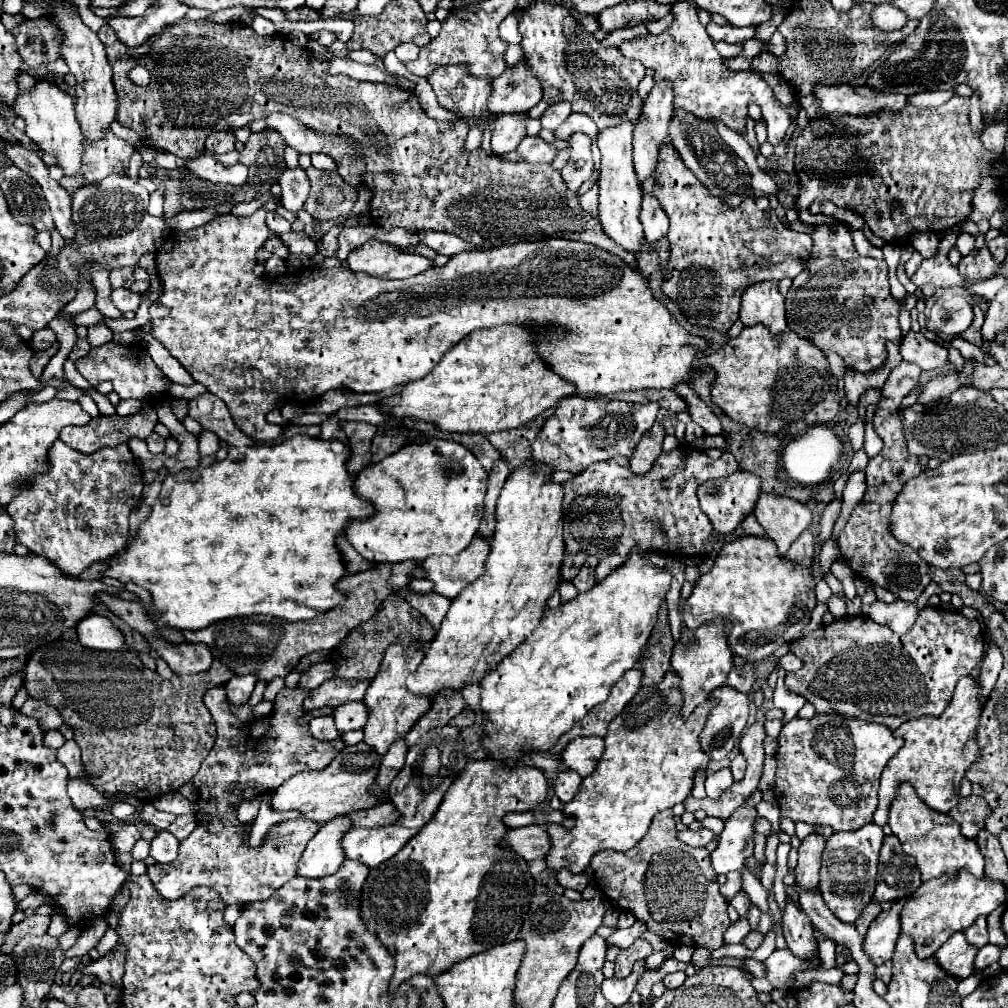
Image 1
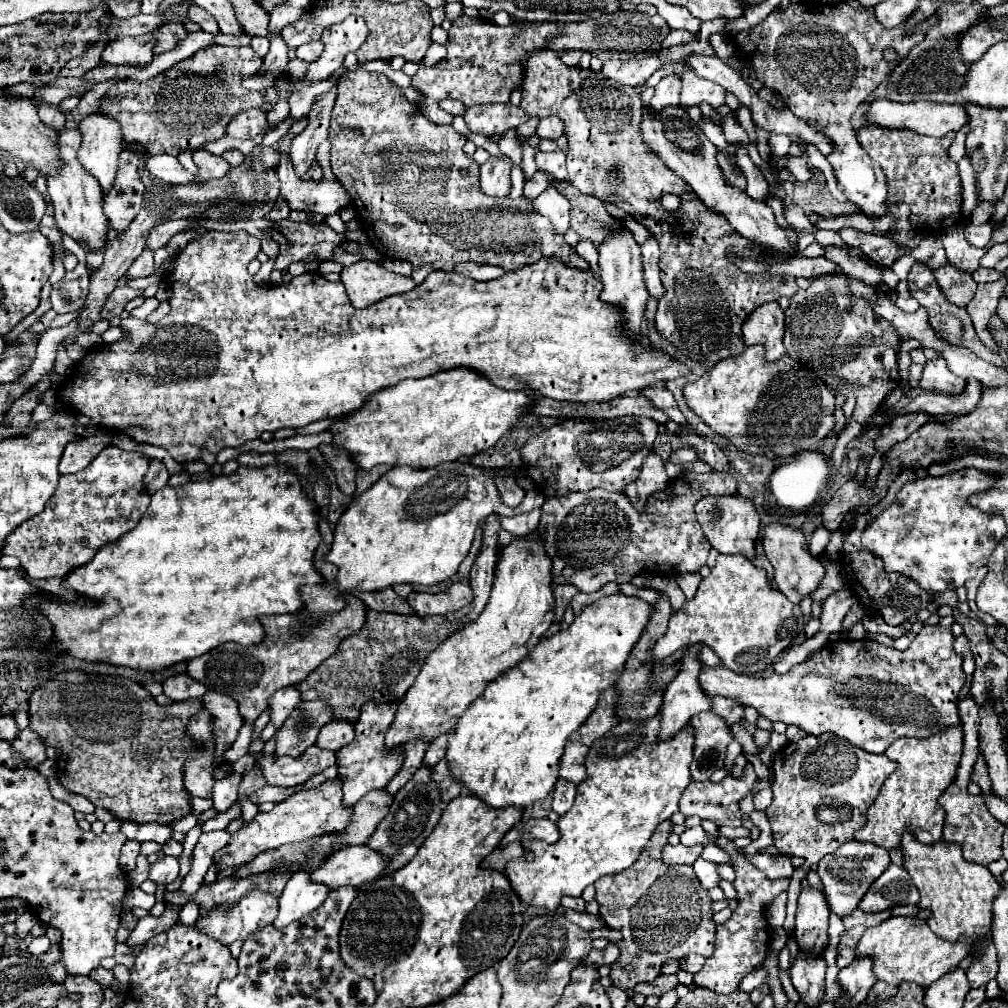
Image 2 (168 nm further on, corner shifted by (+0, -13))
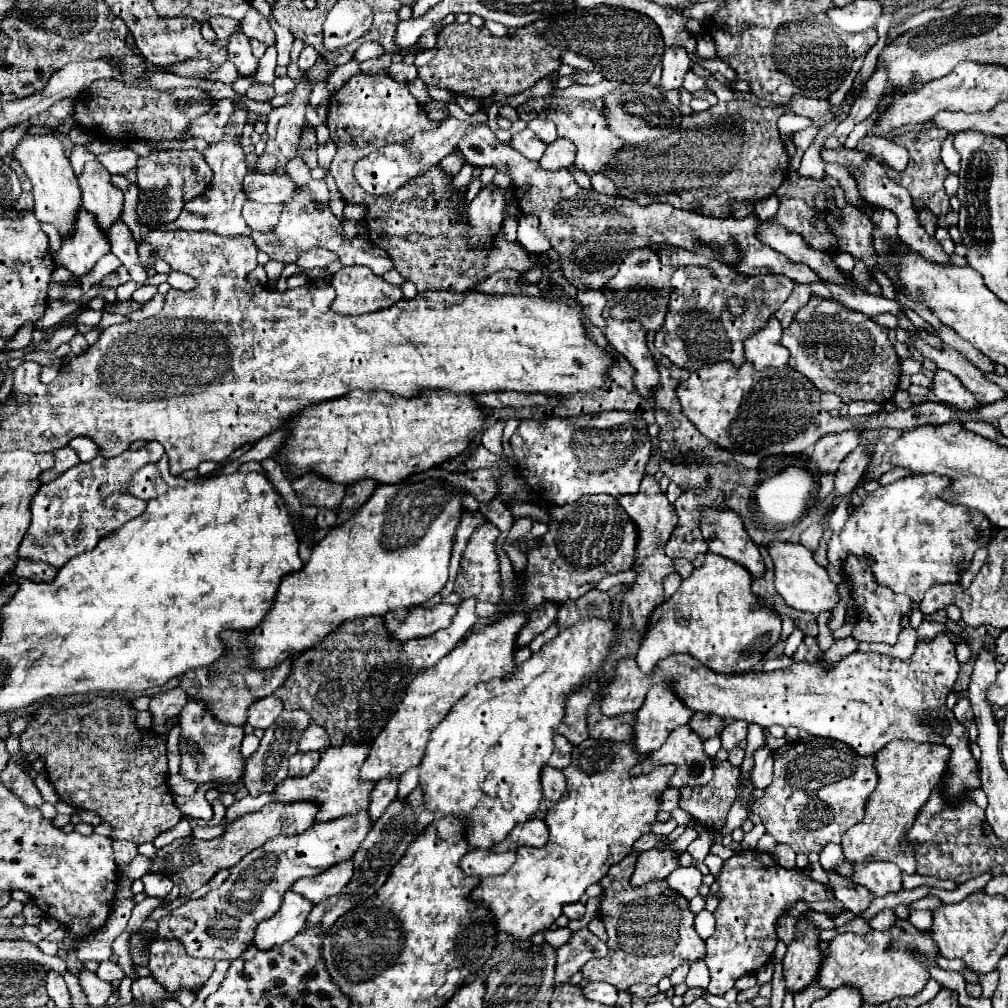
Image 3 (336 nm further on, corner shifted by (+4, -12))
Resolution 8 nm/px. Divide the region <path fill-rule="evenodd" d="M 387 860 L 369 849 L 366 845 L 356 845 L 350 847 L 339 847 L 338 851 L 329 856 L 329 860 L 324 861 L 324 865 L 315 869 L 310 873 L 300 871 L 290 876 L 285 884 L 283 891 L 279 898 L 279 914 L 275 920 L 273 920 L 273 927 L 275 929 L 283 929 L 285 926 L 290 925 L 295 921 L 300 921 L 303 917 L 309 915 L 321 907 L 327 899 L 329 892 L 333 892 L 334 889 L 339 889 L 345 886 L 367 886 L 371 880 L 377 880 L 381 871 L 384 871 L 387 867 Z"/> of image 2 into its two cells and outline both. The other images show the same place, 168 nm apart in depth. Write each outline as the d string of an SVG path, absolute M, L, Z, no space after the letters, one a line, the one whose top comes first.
M367 844L339 847L324 865L310 872L310 876L311 881L322 883L333 892L345 886L367 886L371 880L377 880L387 865L387 860Z
M300 871L290 876L279 898L279 914L273 920L275 929L283 929L295 921L300 921L321 907L330 889L322 883L311 881L310 873Z

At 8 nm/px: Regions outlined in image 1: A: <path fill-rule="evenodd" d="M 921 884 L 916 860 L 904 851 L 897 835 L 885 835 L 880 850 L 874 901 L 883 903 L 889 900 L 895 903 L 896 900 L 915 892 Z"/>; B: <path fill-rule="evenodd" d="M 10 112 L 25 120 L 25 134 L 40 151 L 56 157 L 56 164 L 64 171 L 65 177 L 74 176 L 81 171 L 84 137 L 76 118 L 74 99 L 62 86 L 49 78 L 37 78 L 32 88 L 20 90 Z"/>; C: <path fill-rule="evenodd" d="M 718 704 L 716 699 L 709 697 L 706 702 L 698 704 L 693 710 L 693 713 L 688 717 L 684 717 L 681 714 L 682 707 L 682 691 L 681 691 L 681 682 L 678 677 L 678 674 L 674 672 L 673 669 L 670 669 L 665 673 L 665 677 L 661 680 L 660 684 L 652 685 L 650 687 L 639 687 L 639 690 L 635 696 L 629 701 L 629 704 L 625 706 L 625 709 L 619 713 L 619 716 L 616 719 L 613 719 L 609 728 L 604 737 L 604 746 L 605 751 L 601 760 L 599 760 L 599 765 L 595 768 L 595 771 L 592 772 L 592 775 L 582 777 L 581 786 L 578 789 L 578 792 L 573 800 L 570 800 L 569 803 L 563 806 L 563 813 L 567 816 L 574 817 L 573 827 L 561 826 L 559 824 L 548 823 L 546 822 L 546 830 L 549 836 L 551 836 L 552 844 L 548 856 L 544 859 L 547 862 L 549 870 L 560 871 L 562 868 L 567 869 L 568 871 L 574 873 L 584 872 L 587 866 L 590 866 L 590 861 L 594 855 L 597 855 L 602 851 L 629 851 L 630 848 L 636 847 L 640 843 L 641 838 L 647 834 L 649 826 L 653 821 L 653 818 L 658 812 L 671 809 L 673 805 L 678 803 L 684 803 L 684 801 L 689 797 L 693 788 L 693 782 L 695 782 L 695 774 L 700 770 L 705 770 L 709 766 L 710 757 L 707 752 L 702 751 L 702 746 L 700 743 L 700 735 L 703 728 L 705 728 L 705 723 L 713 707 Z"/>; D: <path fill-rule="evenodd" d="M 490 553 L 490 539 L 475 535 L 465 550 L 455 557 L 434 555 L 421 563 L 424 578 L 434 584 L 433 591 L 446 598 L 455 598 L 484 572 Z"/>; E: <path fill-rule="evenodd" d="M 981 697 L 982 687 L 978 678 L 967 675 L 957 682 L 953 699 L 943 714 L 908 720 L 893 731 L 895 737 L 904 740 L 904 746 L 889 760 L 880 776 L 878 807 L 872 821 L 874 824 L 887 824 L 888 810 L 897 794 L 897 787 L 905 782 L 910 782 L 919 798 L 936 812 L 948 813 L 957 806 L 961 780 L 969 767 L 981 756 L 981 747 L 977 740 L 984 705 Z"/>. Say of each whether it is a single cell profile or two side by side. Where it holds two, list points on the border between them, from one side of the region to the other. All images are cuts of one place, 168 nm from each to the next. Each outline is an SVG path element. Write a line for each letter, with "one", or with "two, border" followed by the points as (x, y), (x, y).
A: one
B: one
C: one
D: one
E: one

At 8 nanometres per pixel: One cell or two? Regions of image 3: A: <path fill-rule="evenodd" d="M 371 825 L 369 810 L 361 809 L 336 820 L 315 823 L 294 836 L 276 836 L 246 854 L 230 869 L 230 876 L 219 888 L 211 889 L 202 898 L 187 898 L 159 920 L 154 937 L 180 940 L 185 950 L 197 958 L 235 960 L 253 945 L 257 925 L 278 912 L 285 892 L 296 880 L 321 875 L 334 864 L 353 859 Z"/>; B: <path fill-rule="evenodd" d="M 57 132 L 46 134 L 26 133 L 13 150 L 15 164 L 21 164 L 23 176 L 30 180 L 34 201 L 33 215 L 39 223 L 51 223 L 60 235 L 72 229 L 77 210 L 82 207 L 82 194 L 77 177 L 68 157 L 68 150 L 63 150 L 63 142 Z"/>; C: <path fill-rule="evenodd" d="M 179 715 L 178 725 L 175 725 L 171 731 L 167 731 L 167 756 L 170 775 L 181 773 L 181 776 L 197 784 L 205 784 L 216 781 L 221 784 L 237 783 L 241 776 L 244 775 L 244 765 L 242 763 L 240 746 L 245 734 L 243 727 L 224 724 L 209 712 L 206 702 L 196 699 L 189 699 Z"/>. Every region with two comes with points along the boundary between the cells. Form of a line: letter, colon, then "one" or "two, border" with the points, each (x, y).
A: one
B: one
C: two, border (178, 724), (180, 727), (180, 772)

